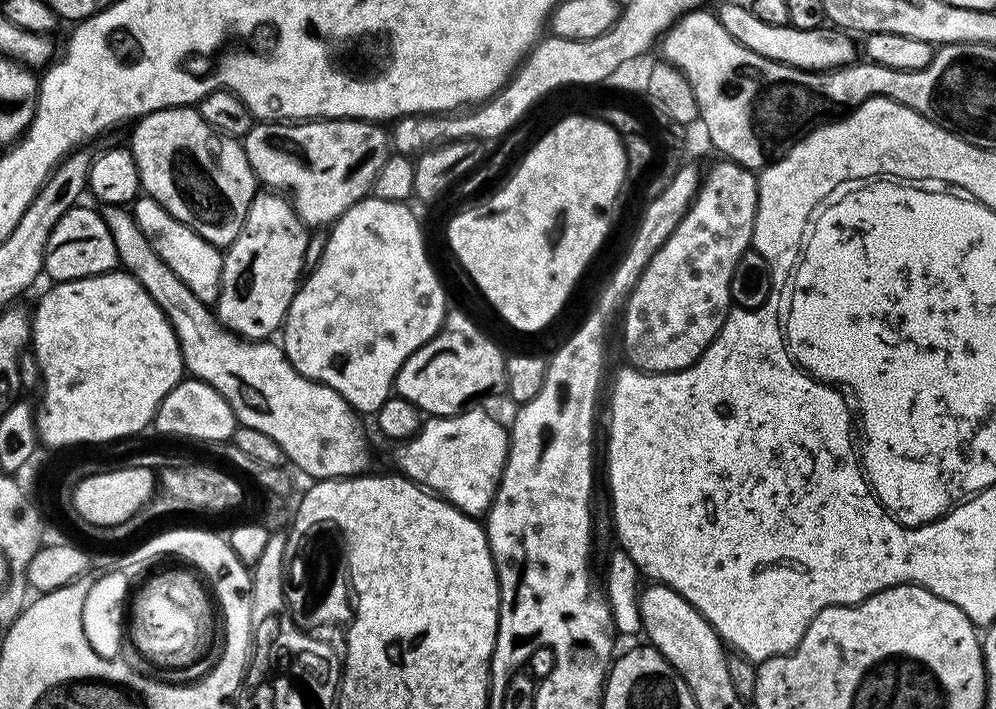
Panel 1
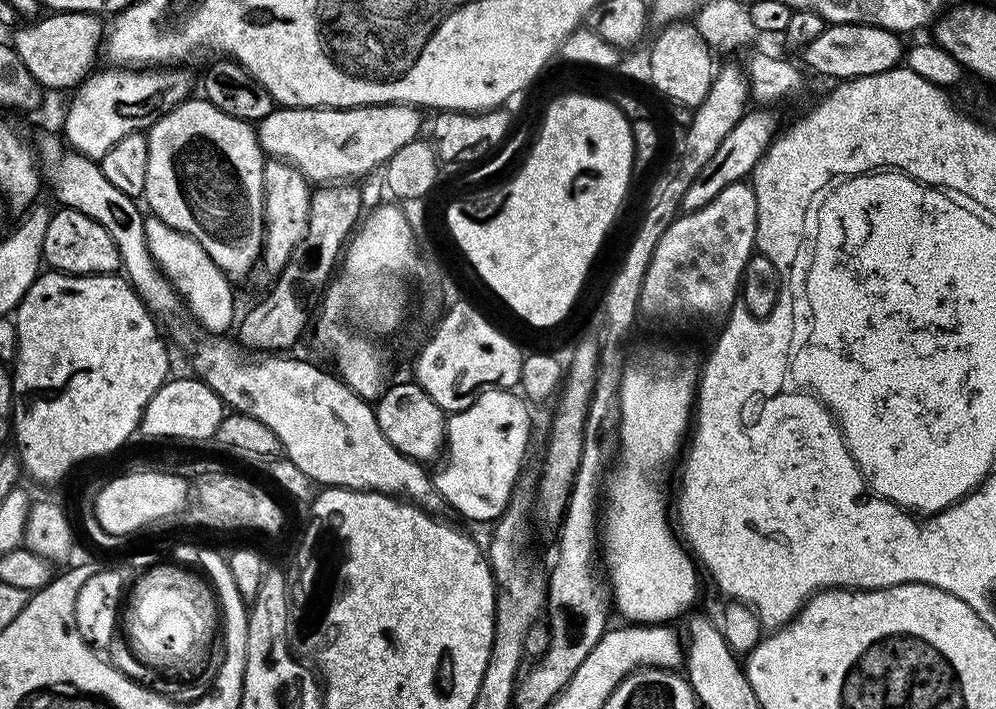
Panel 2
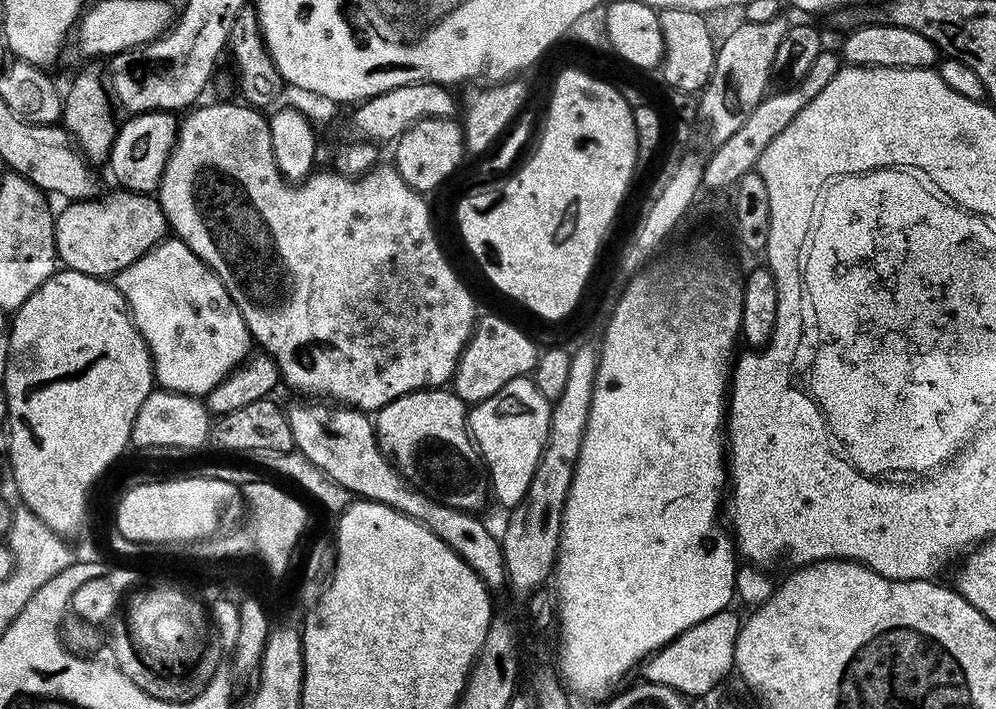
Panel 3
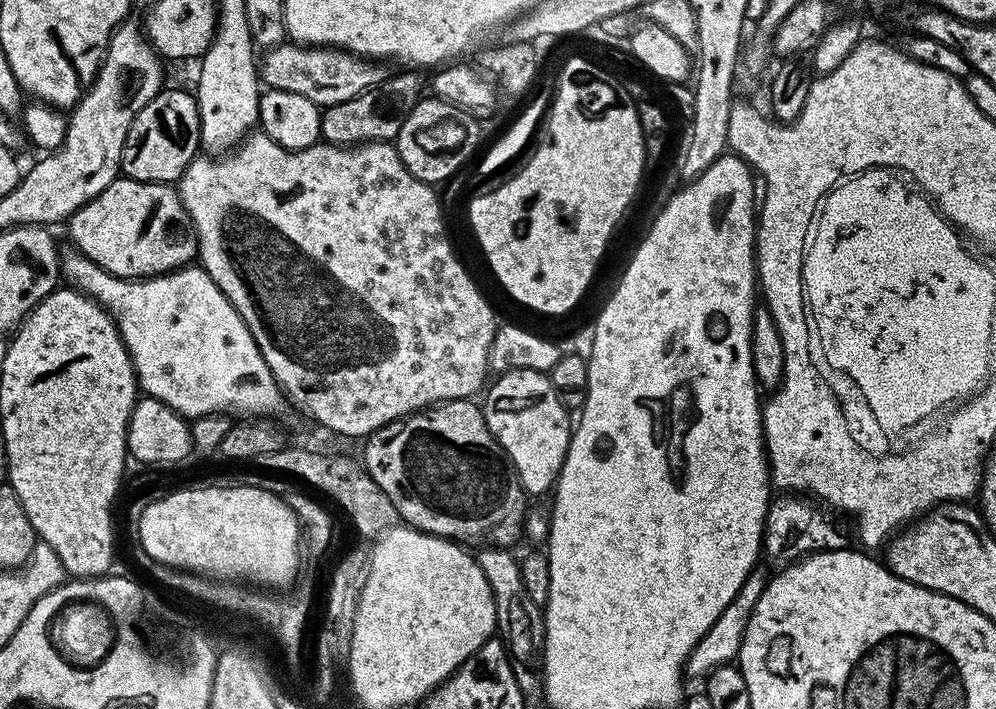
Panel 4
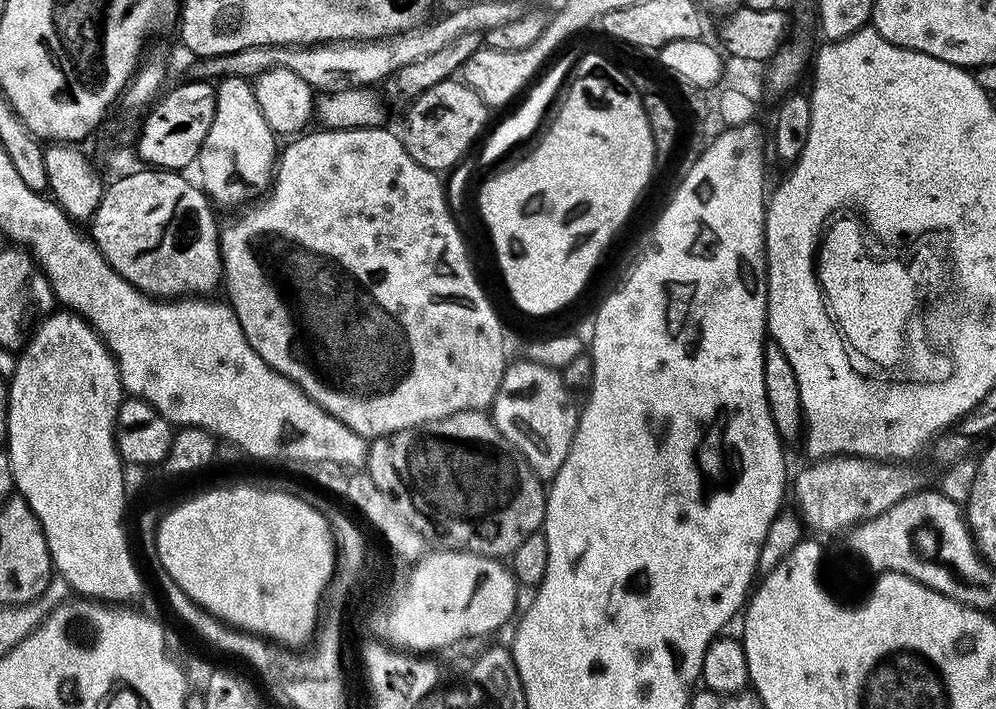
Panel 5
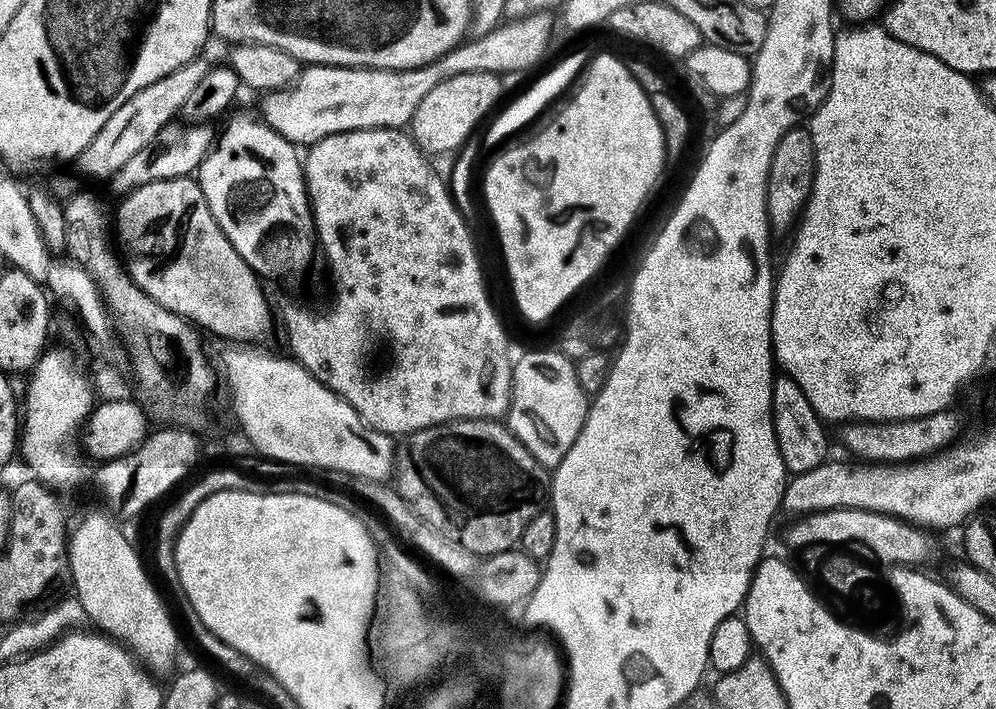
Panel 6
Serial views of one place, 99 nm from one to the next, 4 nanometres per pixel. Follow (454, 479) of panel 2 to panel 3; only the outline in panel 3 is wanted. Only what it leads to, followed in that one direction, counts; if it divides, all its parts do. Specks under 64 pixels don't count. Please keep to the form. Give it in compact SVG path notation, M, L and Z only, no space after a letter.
M527 375L514 378L502 386L492 397L477 403L468 414L468 430L472 433L479 455L482 457L487 475L490 477L490 492L505 504L505 509L511 510L527 494L531 480L534 478L536 467L547 446L548 435L551 432L551 416L553 405L538 390L535 379Z

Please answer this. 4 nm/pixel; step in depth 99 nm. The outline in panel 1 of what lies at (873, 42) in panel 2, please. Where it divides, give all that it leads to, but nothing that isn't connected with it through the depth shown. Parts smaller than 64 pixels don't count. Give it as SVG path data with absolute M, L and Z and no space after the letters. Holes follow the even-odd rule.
M728 2L716 10L716 15L725 26L727 33L740 44L760 57L770 58L779 64L792 68L806 69L808 72L833 71L851 65L858 56L855 40L841 29L821 26L814 30L798 30L792 25L770 26L754 15L749 7ZM857 52L857 56L856 56ZM856 56L856 57L855 57Z

